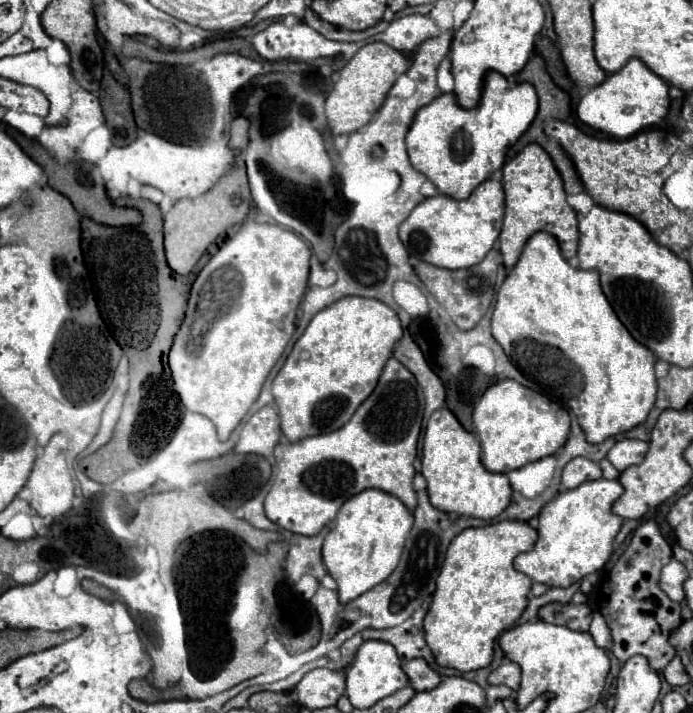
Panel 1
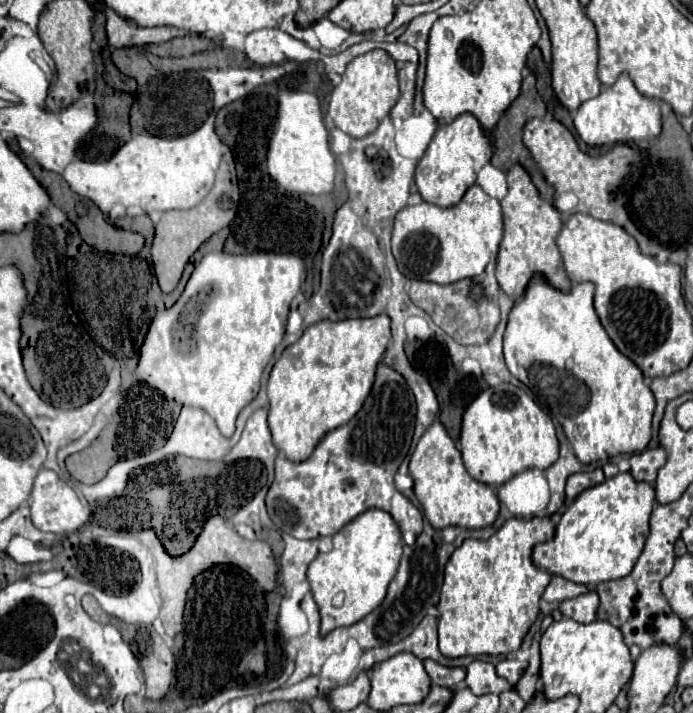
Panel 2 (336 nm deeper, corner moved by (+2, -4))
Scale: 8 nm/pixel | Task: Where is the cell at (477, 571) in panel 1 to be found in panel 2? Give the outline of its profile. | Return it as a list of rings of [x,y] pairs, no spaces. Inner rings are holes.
[[[509,518],[489,540],[467,538],[445,564],[439,610],[439,650],[447,658],[461,656],[501,656],[517,650],[533,620],[539,614],[539,598],[551,576],[531,562],[531,550],[537,542],[547,542],[555,534],[551,518]]]

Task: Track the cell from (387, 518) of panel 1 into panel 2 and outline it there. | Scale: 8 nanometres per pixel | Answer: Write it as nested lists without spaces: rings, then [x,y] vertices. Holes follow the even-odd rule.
[[[369,508],[333,536],[333,550],[319,554],[307,570],[313,598],[321,612],[321,632],[351,626],[375,610],[393,580],[403,554],[403,538],[393,516],[379,508]]]

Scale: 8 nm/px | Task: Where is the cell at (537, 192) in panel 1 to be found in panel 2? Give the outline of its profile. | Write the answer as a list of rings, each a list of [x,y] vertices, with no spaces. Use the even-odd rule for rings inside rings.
[[[515,164],[507,172],[507,184],[509,184],[509,192],[501,200],[503,218],[505,218],[505,234],[503,234],[499,256],[497,256],[497,282],[501,290],[511,298],[519,298],[527,282],[531,280],[531,276],[535,272],[541,272],[549,280],[551,286],[567,292],[571,288],[571,280],[565,272],[563,258],[555,242],[563,228],[561,212],[553,204],[547,204],[541,198],[539,190],[531,182],[531,176],[521,164]]]

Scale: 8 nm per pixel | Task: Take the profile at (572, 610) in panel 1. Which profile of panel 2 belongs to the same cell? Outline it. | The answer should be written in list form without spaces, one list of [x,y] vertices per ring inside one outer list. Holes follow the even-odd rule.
[[[591,590],[587,594],[581,594],[577,598],[561,602],[559,608],[561,608],[561,614],[565,618],[571,618],[571,620],[581,622],[581,624],[589,624],[595,620],[597,606],[599,606],[599,596],[595,590]]]

